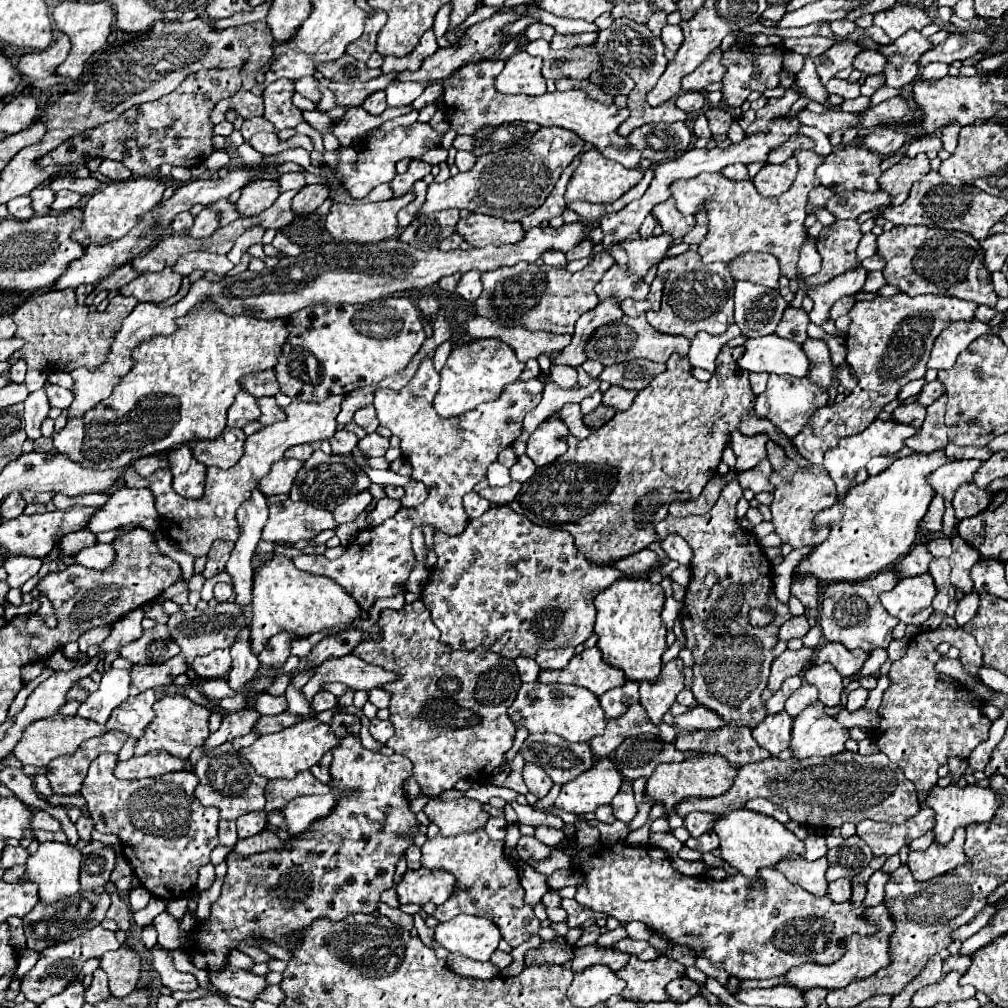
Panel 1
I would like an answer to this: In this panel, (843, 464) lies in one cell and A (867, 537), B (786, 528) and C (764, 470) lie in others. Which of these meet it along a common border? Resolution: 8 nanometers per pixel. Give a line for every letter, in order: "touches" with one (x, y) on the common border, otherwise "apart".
A: touches (847, 491)
B: touches (832, 480)
C: apart

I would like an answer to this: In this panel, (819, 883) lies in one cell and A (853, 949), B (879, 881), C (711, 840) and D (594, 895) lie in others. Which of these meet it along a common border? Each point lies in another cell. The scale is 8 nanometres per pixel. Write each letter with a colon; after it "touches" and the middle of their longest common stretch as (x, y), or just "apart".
A: apart
B: apart
C: apart
D: touches (798, 885)

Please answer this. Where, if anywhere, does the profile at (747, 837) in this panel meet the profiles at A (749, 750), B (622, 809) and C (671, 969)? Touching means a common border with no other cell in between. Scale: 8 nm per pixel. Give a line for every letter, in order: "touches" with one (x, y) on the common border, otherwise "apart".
A: apart
B: apart
C: apart

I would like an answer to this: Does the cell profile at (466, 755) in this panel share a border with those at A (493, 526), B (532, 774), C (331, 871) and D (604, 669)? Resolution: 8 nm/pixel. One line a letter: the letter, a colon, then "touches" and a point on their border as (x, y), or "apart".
A: touches (460, 649)
B: apart
C: touches (407, 759)
D: apart

